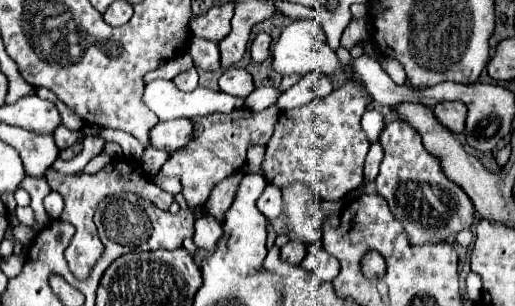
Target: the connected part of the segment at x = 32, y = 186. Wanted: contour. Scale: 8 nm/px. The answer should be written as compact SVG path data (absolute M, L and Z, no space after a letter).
M26 176L26 178L22 180L20 186L22 186L22 188L30 194L30 198L32 198L30 206L32 206L32 210L34 210L34 214L36 214L38 228L46 228L48 222L50 222L50 218L48 218L46 212L44 212L42 200L44 200L46 194L50 194L50 186L48 186L48 182L46 182L44 178L32 178L32 176Z

